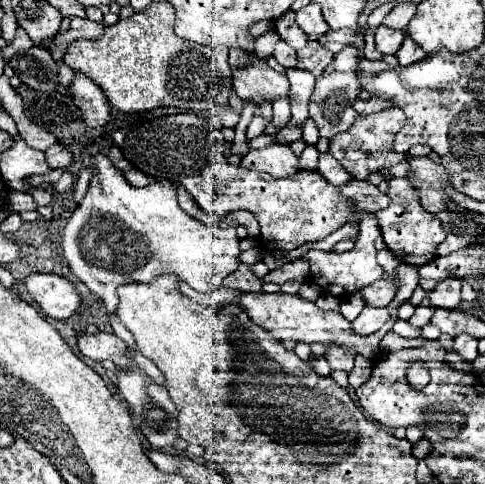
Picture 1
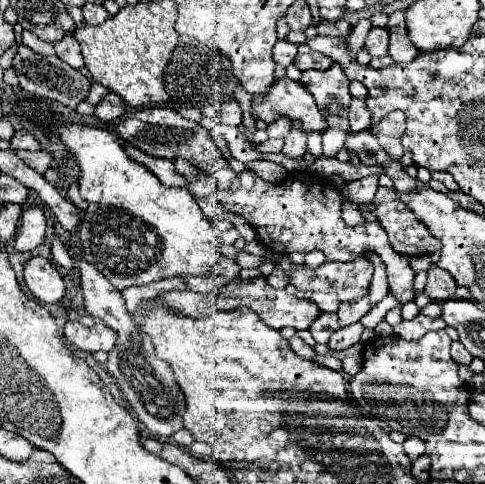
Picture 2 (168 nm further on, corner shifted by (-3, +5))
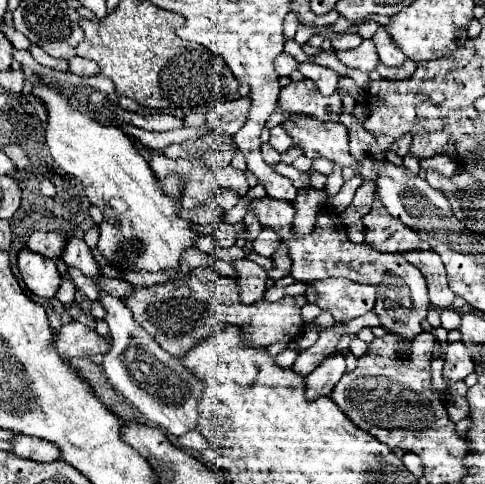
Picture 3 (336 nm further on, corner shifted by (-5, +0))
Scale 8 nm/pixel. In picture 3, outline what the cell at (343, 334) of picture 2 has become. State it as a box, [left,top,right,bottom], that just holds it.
[306,354,346,400]

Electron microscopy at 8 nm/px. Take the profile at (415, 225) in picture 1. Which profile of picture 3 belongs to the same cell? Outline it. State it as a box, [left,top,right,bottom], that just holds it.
[362,204,430,252]

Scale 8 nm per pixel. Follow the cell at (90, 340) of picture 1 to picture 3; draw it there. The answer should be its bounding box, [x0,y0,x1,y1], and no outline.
[54,322,110,358]

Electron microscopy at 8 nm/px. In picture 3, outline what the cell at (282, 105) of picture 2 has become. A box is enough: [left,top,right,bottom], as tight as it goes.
[282,116,358,172]

